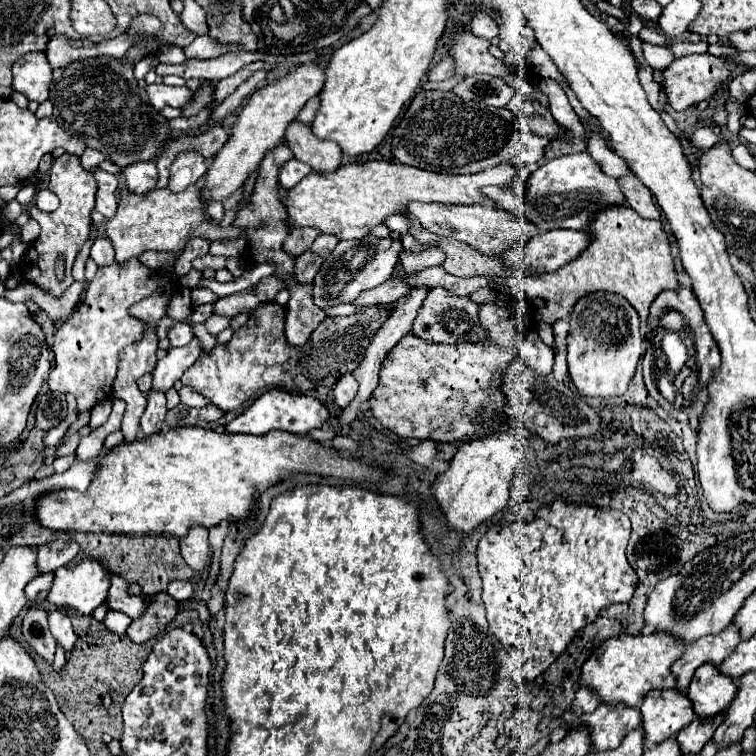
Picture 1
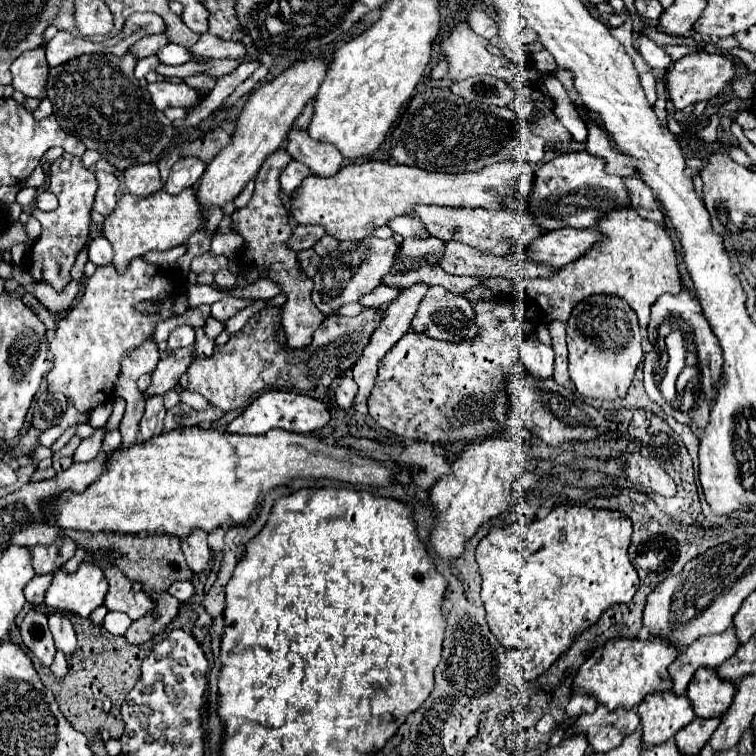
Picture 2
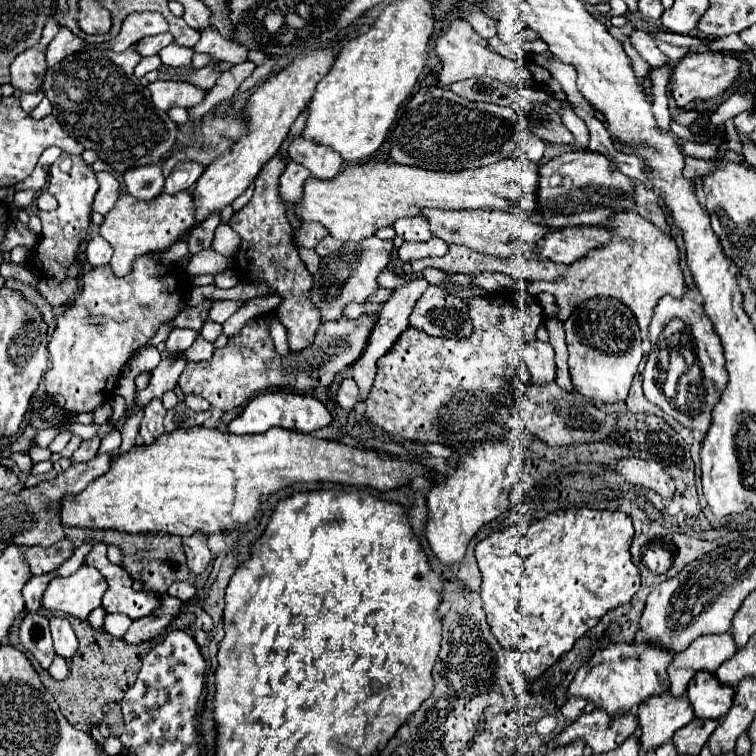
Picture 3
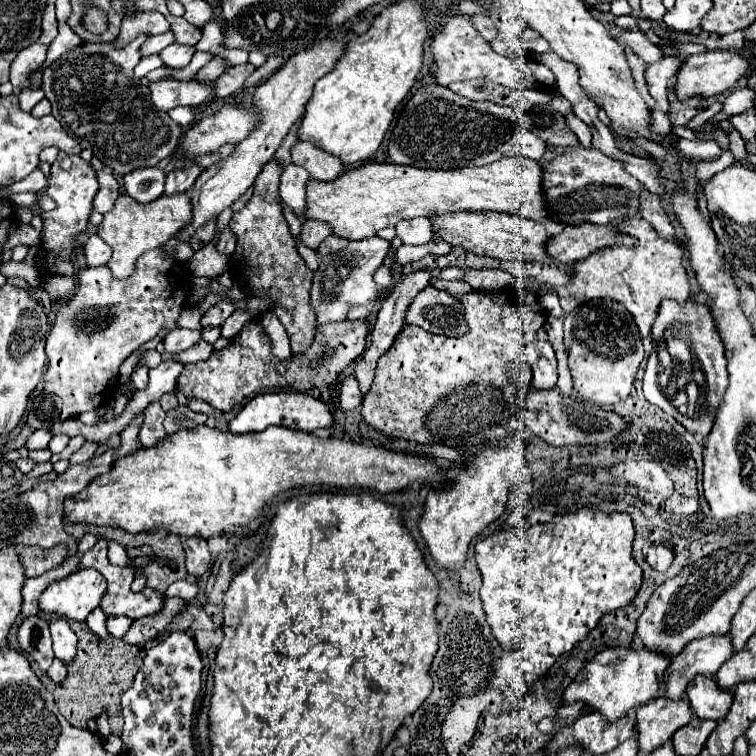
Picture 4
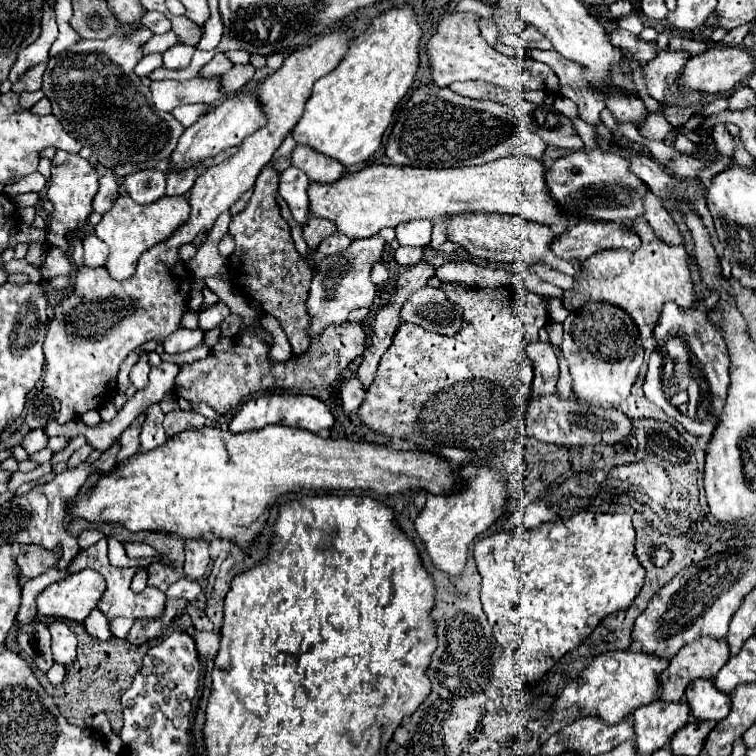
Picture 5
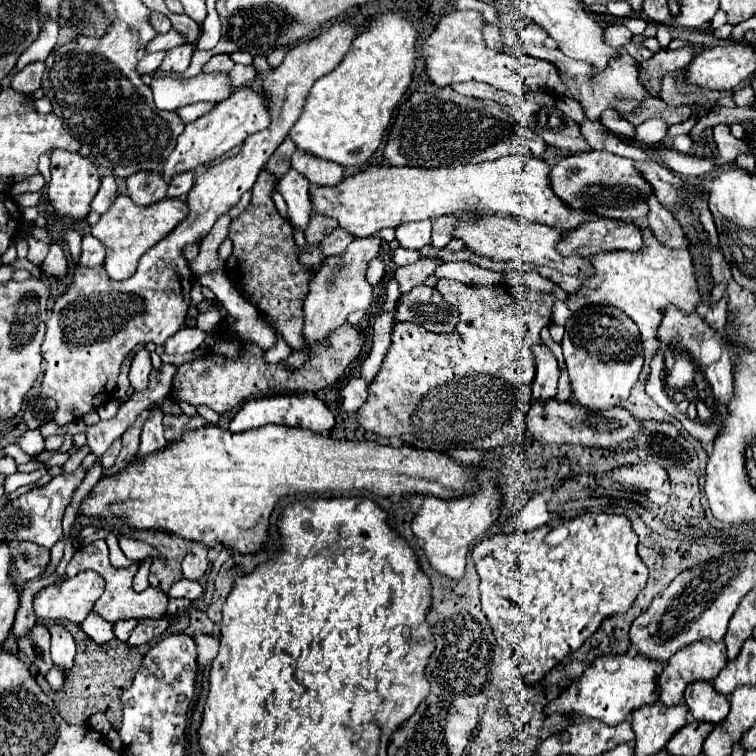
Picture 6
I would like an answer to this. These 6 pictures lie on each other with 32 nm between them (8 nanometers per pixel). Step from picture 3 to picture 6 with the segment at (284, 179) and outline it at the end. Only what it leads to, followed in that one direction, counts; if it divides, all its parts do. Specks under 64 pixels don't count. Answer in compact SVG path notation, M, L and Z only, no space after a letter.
M292 168L280 178L278 190L288 204L288 222L292 228L306 232L310 216L312 216L312 202L310 202L310 182L296 174Z

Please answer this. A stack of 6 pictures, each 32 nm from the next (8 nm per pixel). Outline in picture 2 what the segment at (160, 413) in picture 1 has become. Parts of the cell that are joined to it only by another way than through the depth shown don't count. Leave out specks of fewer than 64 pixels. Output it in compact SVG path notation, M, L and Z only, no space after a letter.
M162 396L148 398L144 418L140 422L140 436L144 442L150 442L154 436L164 432L164 424L162 424L164 416L166 416L166 408L162 402Z

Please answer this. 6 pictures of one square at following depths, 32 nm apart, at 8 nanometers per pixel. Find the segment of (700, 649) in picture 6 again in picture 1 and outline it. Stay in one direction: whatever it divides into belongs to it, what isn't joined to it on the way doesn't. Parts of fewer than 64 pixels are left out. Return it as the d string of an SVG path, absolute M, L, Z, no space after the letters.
M730 624L720 634L704 636L692 642L686 648L686 652L672 664L672 674L676 678L676 690L684 692L688 688L698 666L702 664L720 666L722 660L726 660L736 650L738 644L740 644L740 636L738 636L736 624Z

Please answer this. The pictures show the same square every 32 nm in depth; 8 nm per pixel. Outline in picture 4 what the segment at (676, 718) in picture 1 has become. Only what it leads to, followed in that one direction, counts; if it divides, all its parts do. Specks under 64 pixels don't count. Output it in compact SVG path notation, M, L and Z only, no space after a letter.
M656 698L636 710L638 746L642 754L650 754L666 744L672 734L686 726L692 718L688 700Z

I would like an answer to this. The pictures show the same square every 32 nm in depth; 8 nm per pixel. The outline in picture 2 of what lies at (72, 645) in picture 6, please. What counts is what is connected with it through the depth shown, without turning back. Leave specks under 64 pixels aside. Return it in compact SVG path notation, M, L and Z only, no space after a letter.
M52 614L48 620L50 620L50 632L56 642L56 650L62 652L64 656L72 656L76 650L76 634L70 620L60 614Z

